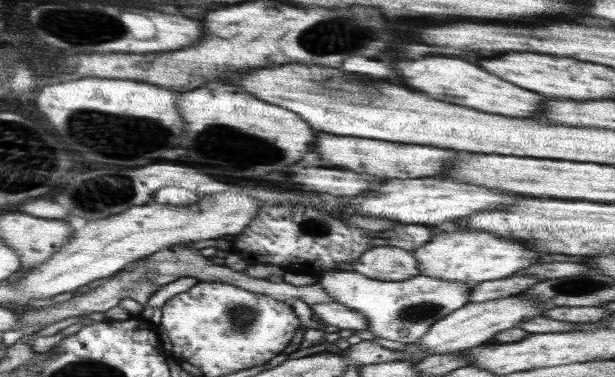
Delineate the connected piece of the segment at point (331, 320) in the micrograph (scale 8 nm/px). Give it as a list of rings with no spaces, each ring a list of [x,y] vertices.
[[[336,301],[332,304],[312,304],[310,308],[312,314],[318,315],[321,325],[327,330],[339,330],[346,335],[352,330],[368,328],[368,319],[364,314]]]

